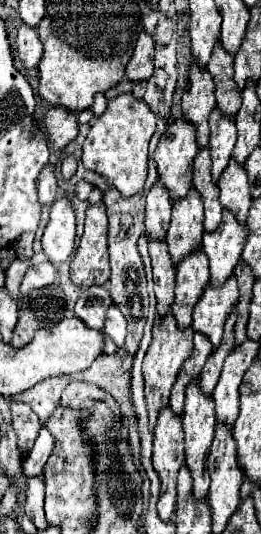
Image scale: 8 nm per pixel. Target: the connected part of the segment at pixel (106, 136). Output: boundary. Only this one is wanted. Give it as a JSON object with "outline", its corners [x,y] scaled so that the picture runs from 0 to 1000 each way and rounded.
{"outline":[[[506,176],[444,180],[414,187],[414,202],[368,221],[314,273],[314,307],[345,322],[398,330],[467,367],[498,371],[544,360],[567,326],[567,270],[598,243],[598,213],[552,187],[521,187]]]}

